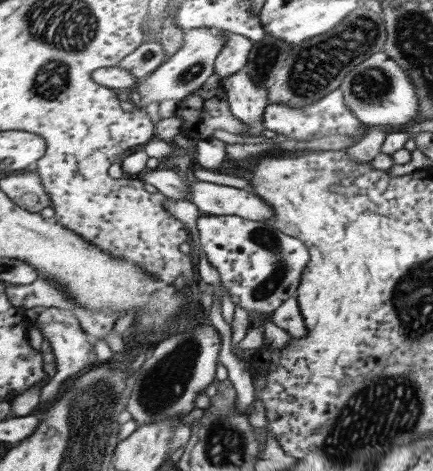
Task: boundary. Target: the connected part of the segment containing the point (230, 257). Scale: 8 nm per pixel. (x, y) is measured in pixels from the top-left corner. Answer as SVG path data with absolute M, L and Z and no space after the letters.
M232 214L198 215L196 233L204 259L216 269L219 282L234 306L248 314L254 311L260 317L267 317L286 299L295 296L300 273L309 259L306 247L296 237L286 235L266 222Z

